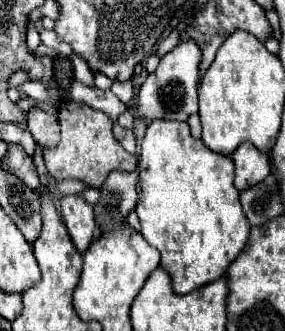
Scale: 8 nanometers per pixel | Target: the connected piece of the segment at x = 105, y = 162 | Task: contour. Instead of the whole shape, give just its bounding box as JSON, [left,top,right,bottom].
[44,103,136,189]

